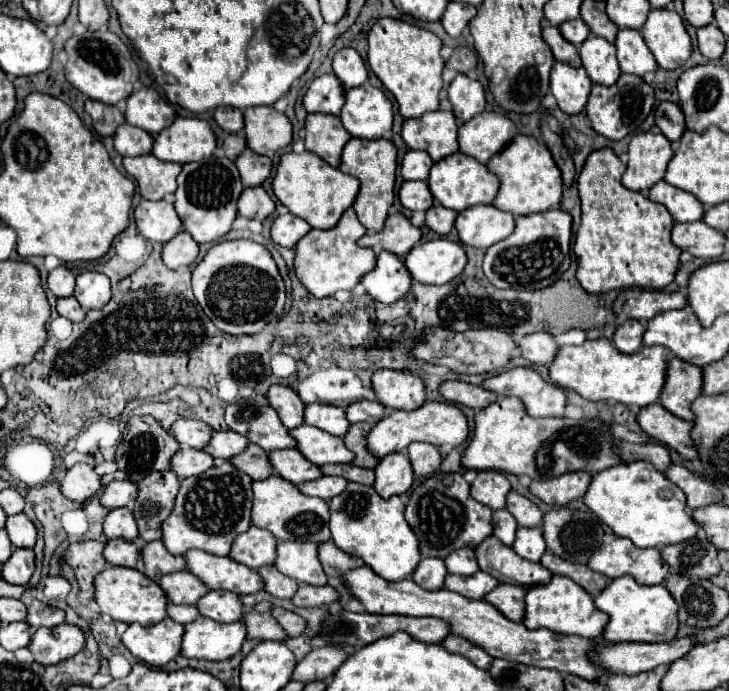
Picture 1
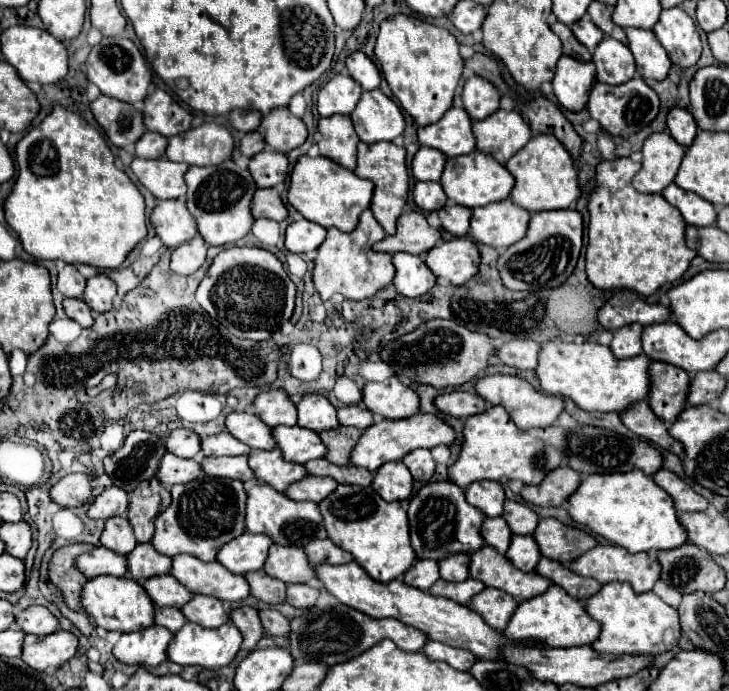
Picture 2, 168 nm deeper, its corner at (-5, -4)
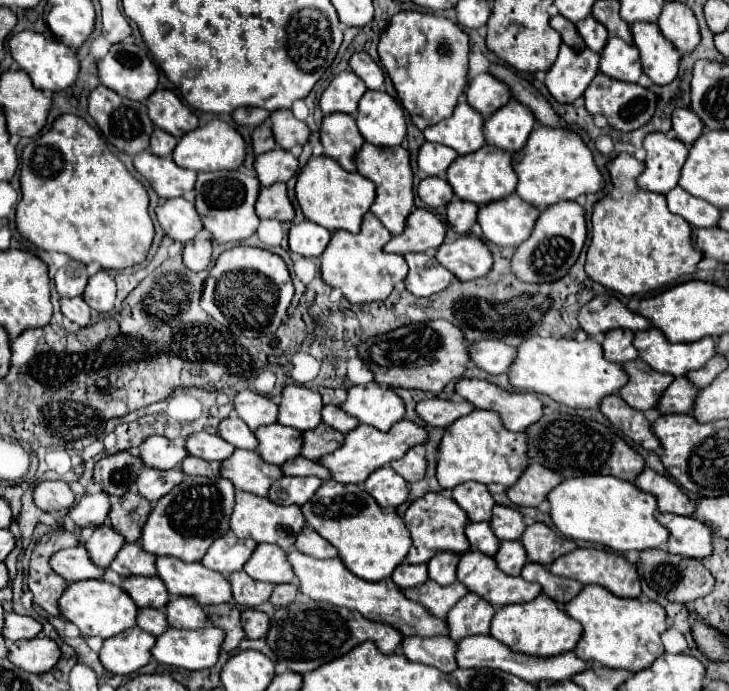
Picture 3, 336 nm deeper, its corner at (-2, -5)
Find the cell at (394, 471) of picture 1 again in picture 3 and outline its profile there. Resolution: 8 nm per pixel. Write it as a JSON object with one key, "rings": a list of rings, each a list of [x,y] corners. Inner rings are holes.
{"rings":[[[390,466],[374,470],[364,486],[382,508],[396,508],[408,498],[408,482],[404,482],[404,478],[400,478],[400,474],[396,474]]]}

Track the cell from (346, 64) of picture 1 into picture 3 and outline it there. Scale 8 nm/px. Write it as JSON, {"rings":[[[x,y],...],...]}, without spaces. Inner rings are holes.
{"rings":[[[356,52],[350,58],[350,68],[352,72],[364,80],[368,90],[378,90],[384,82],[384,72],[382,68],[366,54],[366,52]]]}

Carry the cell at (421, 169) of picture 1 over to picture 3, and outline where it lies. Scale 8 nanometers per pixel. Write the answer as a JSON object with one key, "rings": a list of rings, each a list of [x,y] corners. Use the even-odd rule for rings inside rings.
{"rings":[[[426,142],[418,152],[418,168],[426,176],[444,176],[456,156],[456,150],[448,150],[448,146]]]}

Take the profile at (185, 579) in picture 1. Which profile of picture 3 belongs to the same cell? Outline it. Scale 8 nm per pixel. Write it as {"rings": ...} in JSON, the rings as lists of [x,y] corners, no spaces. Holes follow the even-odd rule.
{"rings":[[[130,576],[122,588],[138,608],[164,608],[170,602],[170,592],[158,576]]]}

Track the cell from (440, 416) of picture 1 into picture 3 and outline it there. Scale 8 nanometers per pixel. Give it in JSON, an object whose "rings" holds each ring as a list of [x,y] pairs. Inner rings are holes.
{"rings":[[[410,420],[396,422],[396,426],[392,426],[392,430],[388,430],[388,432],[376,430],[374,426],[368,426],[368,424],[360,424],[352,432],[346,434],[346,440],[340,446],[340,450],[324,456],[320,460],[320,464],[332,472],[332,478],[336,482],[358,484],[358,482],[364,482],[374,470],[390,464],[392,460],[402,458],[410,448],[414,448],[418,444],[426,444],[426,442],[428,442],[428,432]]]}

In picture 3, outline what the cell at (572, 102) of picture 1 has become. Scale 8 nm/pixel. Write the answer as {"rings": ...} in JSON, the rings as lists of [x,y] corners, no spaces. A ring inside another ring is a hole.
{"rings":[[[562,44],[558,60],[548,70],[544,82],[552,98],[562,104],[574,104],[598,74],[598,60],[598,54],[588,48],[580,52]]]}

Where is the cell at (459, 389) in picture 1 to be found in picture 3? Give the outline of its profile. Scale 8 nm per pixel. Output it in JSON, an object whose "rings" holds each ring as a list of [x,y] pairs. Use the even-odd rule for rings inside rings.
{"rings":[[[428,398],[418,402],[416,412],[418,416],[430,424],[430,426],[450,426],[454,420],[458,420],[460,416],[466,416],[474,410],[472,404],[468,404],[466,400],[454,402],[454,400],[442,400],[442,398]]]}

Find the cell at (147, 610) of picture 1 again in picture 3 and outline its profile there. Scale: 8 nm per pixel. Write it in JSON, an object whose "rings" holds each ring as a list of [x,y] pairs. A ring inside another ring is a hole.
{"rings":[[[82,580],[70,584],[60,598],[60,610],[70,622],[74,622],[80,628],[82,636],[100,636],[100,638],[112,638],[122,630],[136,626],[138,614],[138,606],[134,606],[132,596],[120,586],[104,580]]]}

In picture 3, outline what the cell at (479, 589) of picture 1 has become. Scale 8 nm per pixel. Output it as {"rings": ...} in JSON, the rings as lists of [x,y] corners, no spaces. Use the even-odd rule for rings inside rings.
{"rings":[[[428,580],[420,586],[414,586],[404,592],[406,598],[412,598],[426,606],[436,618],[446,618],[446,614],[452,610],[452,606],[468,594],[468,588],[462,586],[462,582],[454,582],[450,586],[440,586],[434,580]]]}

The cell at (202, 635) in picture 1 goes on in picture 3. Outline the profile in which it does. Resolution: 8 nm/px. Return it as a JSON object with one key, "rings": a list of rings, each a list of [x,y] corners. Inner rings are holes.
{"rings":[[[206,626],[202,630],[168,628],[156,638],[152,658],[160,664],[184,670],[212,668],[218,662],[224,636],[224,630],[216,626]]]}

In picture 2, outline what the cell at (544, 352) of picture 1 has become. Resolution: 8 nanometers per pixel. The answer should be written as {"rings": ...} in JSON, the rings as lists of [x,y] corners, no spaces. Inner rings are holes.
{"rings":[[[513,339],[497,347],[495,351],[497,359],[503,365],[511,365],[517,369],[535,369],[537,355],[539,355],[539,343],[531,339]]]}

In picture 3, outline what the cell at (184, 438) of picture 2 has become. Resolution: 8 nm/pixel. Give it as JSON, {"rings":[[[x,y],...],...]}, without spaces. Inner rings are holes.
{"rings":[[[152,436],[140,444],[140,458],[144,460],[144,464],[158,470],[180,468],[186,456],[188,450],[184,446],[176,446],[164,436]]]}

